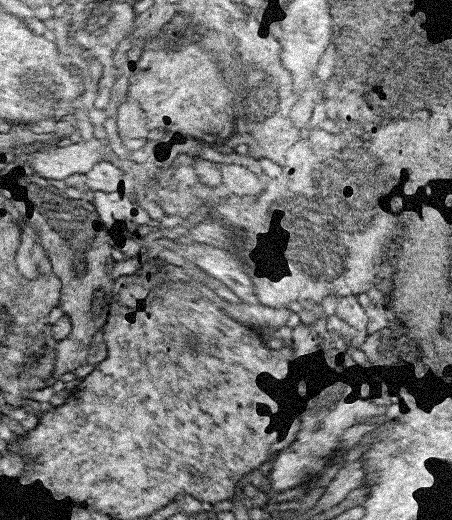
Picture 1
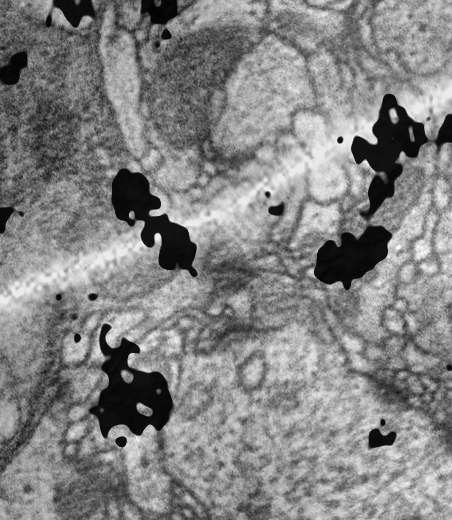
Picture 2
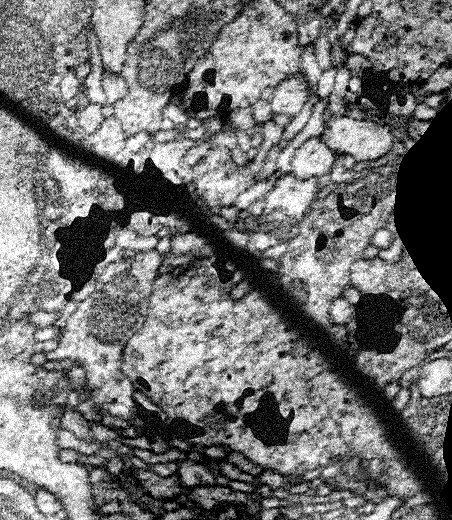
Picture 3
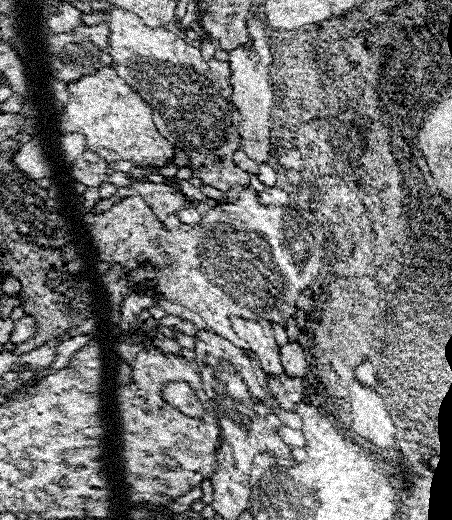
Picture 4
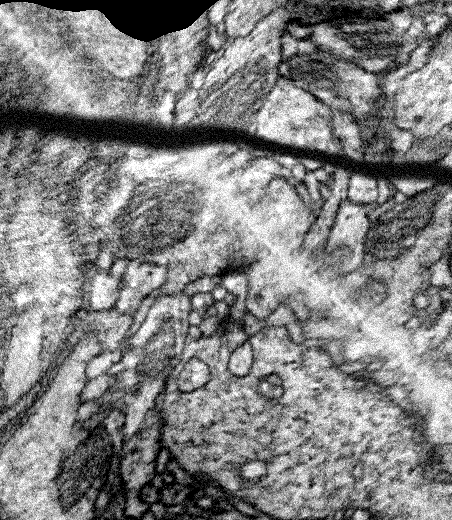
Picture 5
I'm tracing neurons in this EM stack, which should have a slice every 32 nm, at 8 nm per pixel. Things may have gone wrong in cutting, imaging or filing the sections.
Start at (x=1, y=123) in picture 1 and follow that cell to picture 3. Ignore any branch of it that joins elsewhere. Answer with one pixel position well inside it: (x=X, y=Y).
(x=445, y=76)

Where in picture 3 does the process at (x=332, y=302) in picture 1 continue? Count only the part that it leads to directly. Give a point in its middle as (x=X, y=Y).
(x=127, y=240)

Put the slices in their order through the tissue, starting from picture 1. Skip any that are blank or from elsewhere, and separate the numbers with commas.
1, 3, 2, 4, 5

